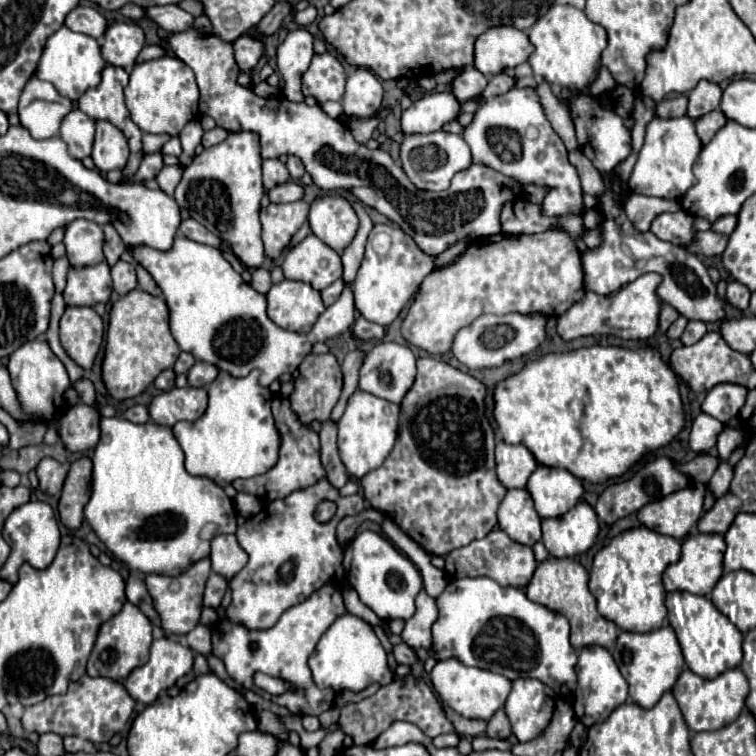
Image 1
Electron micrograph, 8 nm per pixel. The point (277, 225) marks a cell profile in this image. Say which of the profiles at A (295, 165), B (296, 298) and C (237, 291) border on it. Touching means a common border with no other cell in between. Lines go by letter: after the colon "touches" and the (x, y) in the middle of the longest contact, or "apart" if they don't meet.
A: apart
B: apart
C: apart

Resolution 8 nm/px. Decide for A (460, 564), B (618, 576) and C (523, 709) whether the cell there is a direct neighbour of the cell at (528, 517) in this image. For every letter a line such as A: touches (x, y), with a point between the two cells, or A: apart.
A: touches (513, 538)
B: apart
C: apart

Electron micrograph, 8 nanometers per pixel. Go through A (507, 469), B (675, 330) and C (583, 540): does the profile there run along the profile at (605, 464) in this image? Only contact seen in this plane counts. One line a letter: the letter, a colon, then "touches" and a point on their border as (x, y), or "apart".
A: touches (524, 446)
B: apart
C: apart

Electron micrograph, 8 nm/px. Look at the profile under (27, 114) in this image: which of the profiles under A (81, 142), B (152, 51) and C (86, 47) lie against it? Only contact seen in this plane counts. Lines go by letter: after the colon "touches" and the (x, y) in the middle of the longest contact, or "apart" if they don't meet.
A: touches (62, 119)
B: apart
C: touches (53, 86)

